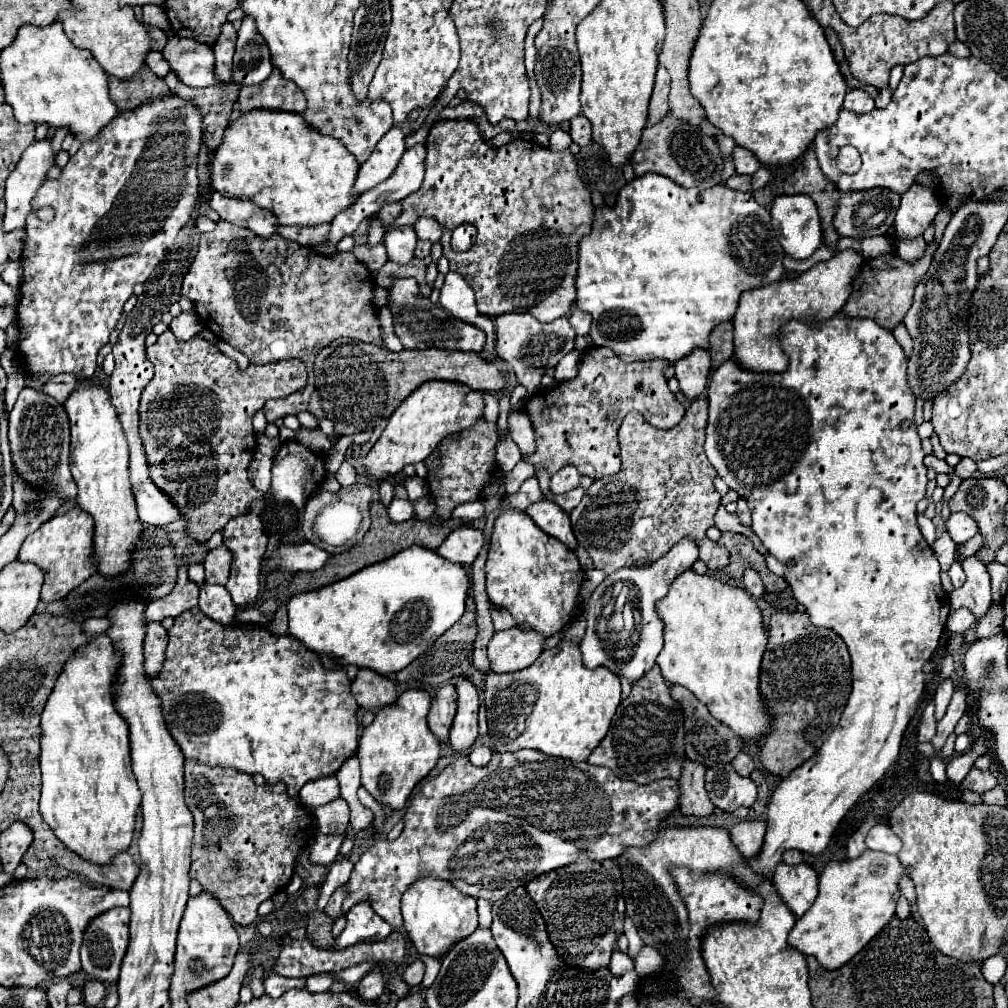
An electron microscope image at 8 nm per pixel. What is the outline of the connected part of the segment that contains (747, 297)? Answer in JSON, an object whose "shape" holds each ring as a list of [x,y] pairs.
{"shape":[[[847,248],[835,254],[831,260],[819,262],[807,272],[797,274],[795,278],[785,276],[769,286],[743,292],[739,300],[739,308],[733,316],[733,324],[735,324],[733,356],[739,360],[739,364],[753,372],[783,372],[787,368],[787,356],[783,354],[777,342],[779,324],[791,318],[827,320],[833,314],[837,314],[851,294],[851,282],[855,274],[861,270],[861,264],[863,264],[861,252]]]}

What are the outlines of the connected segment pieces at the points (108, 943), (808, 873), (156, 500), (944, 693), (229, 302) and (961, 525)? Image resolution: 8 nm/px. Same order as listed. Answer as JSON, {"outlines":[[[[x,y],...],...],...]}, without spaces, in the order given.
{"outlines":[[[[111,908],[105,914],[95,916],[87,924],[83,932],[83,942],[81,942],[81,964],[91,978],[109,982],[111,986],[117,982],[121,960],[125,956],[127,942],[129,942],[129,914],[131,914],[129,908]]],[[[779,862],[771,880],[783,902],[797,916],[803,916],[817,898],[817,872],[805,862],[797,866]]],[[[147,480],[145,484],[137,484],[133,494],[139,508],[139,520],[145,524],[165,526],[169,522],[183,518],[179,506],[175,506],[175,502],[163,490],[159,490],[151,480]]],[[[945,678],[939,686],[937,686],[937,692],[935,692],[935,718],[941,720],[943,714],[945,714],[945,708],[951,700],[951,694],[953,694],[955,686],[953,686],[953,680],[951,678]]],[[[221,220],[217,224],[217,230],[213,230],[211,234],[201,234],[199,252],[183,278],[181,296],[187,296],[195,304],[195,312],[205,328],[209,328],[217,338],[243,352],[253,364],[269,364],[293,358],[305,362],[309,370],[309,388],[305,388],[303,394],[293,396],[291,412],[297,414],[301,410],[307,410],[321,418],[323,410],[313,376],[315,356],[321,348],[341,336],[357,338],[369,344],[381,344],[377,312],[371,304],[373,288],[373,280],[369,282],[369,270],[351,252],[339,252],[337,256],[329,258],[317,254],[309,246],[301,246],[281,236],[265,240],[249,232],[249,236],[237,238],[231,226]]],[[[955,512],[955,514],[951,514],[949,520],[947,520],[947,532],[951,534],[953,542],[963,544],[963,542],[967,542],[969,538],[973,538],[973,536],[979,532],[979,528],[977,528],[977,522],[975,522],[969,514],[965,514],[965,512]]]]}

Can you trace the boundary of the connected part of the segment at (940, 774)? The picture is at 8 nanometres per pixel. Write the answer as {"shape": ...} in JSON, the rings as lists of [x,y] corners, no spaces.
{"shape":[[[933,758],[931,760],[931,774],[933,774],[933,778],[937,780],[937,782],[943,782],[943,780],[947,780],[947,776],[945,776],[945,770],[947,770],[947,762],[943,760],[943,758]]]}

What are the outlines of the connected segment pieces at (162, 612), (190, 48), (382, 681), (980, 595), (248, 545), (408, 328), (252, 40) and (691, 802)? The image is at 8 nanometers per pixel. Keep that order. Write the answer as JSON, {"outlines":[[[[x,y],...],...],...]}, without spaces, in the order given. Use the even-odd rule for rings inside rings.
{"outlines":[[[[179,566],[179,578],[177,578],[173,592],[169,596],[157,600],[155,604],[148,604],[145,610],[145,618],[157,620],[157,622],[161,622],[167,616],[177,618],[185,610],[197,606],[197,598],[199,598],[199,584],[189,580],[187,566]]],[[[171,36],[163,48],[165,60],[171,64],[171,70],[191,88],[221,86],[219,78],[213,74],[213,48],[193,38]],[[215,76],[215,80],[213,80]]],[[[359,668],[355,680],[351,682],[351,696],[363,710],[379,710],[395,702],[397,692],[391,678],[369,668]]],[[[957,552],[955,560],[965,570],[967,580],[965,580],[965,584],[961,588],[957,588],[957,590],[953,590],[949,594],[951,610],[957,610],[957,608],[965,606],[977,618],[981,618],[989,610],[989,606],[993,604],[993,598],[991,598],[991,578],[987,574],[987,568],[977,558],[977,554],[963,556],[963,554]]],[[[253,512],[231,518],[231,522],[227,522],[227,526],[223,528],[223,536],[225,536],[223,544],[227,548],[231,548],[231,552],[233,552],[231,576],[229,576],[229,582],[225,588],[229,590],[229,594],[237,606],[245,606],[245,604],[253,602],[259,594],[259,576],[261,576],[263,560],[265,560],[267,536],[263,534],[263,524],[261,524],[259,516],[255,516]]],[[[395,278],[393,284],[387,288],[389,292],[389,304],[387,308],[393,314],[395,334],[399,336],[401,344],[405,348],[447,348],[447,350],[463,350],[463,352],[481,352],[485,346],[485,332],[473,324],[461,322],[453,316],[447,316],[445,320],[435,322],[435,314],[431,310],[431,316],[423,314],[423,300],[419,296],[419,286],[413,278]]],[[[243,18],[239,36],[237,36],[237,52],[233,60],[233,82],[239,86],[259,84],[271,74],[271,54],[267,50],[267,42],[255,30],[255,22],[251,18]]],[[[683,758],[681,776],[679,776],[679,806],[683,814],[693,816],[709,816],[713,812],[713,804],[707,798],[705,786],[705,766],[699,762],[691,762],[689,758]]]]}

